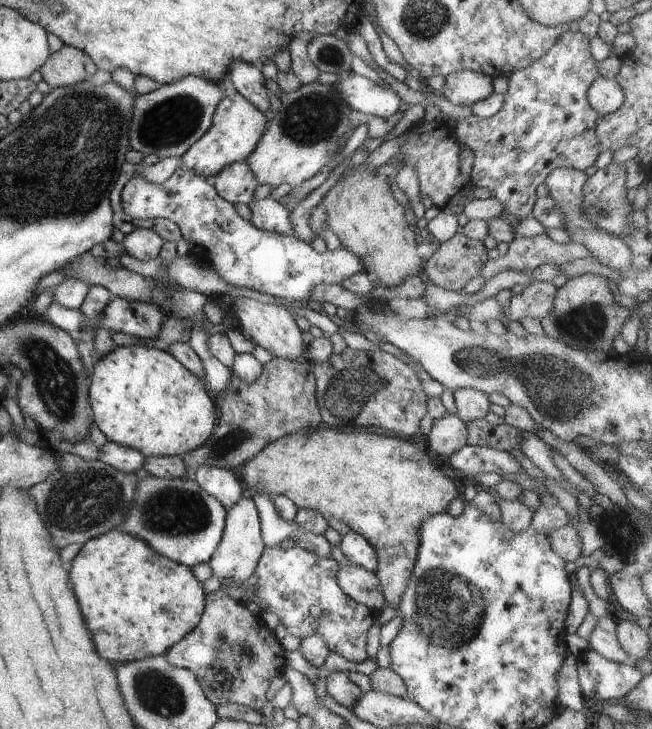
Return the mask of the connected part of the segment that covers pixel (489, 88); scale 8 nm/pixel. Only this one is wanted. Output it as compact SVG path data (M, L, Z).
M462 69L445 77L442 89L443 98L456 105L472 106L472 104L488 98L494 93L492 78L483 73Z

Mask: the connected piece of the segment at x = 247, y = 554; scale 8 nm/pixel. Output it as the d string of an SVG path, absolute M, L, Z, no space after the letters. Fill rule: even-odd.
M247 494L240 497L240 500L236 501L236 506L229 508L225 516L225 526L220 544L207 562L214 572L212 576L216 576L220 581L230 580L232 584L246 583L248 578L254 574L265 547L257 506Z

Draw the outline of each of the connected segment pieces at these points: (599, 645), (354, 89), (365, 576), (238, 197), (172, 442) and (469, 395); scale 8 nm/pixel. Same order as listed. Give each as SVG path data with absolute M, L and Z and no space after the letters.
M609 615L598 619L598 621L596 629L588 638L590 649L593 649L607 660L626 664L629 654L624 650L616 637L619 622L614 622Z
M353 74L349 78L338 80L332 84L344 97L344 102L352 108L364 112L381 116L384 119L392 114L403 110L405 104L398 94L394 94L390 85L376 84L375 80Z
M353 563L338 570L336 582L354 602L368 606L377 615L384 608L384 595L374 572L368 572L365 568Z
M244 161L226 166L217 176L210 176L208 182L216 189L220 198L224 198L234 205L238 202L250 204L258 186L254 172Z
M116 346L98 359L89 378L93 424L113 443L145 454L144 469L160 478L188 477L181 455L204 444L217 424L217 406L203 381L168 351Z
M472 389L453 391L456 412L454 413L464 424L484 419L490 412L489 395Z

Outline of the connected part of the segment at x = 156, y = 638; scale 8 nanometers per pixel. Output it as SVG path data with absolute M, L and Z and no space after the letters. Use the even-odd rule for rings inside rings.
M118 529L83 545L72 560L70 582L102 658L132 662L162 656L196 628L206 594L191 568L156 554L144 540Z

